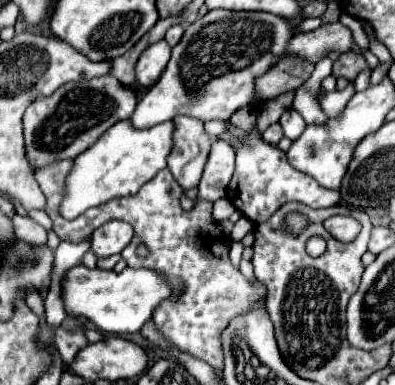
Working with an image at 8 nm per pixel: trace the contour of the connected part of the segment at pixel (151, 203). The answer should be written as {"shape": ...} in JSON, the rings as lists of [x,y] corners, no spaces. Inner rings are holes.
{"shape":[[[60,160],[54,166],[44,166],[34,172],[40,190],[46,196],[46,214],[52,220],[52,230],[60,240],[68,242],[84,242],[92,236],[92,230],[102,226],[108,220],[124,220],[134,228],[132,242],[122,250],[122,258],[130,268],[154,268],[164,272],[170,282],[184,282],[186,290],[172,304],[160,304],[156,314],[152,316],[160,334],[174,344],[178,350],[208,362],[212,368],[224,366],[224,356],[220,350],[220,332],[228,326],[228,322],[244,312],[266,294],[266,288],[256,282],[250,284],[232,264],[228,256],[228,248],[224,246],[224,234],[218,224],[212,222],[212,202],[196,202],[190,212],[180,208],[182,190],[178,182],[172,178],[172,172],[162,170],[148,184],[140,188],[138,194],[128,198],[118,198],[106,202],[104,206],[86,210],[76,220],[60,218],[60,202],[64,198],[64,182],[74,166],[74,160]],[[138,244],[146,244],[150,254],[140,260],[136,256]]]}

